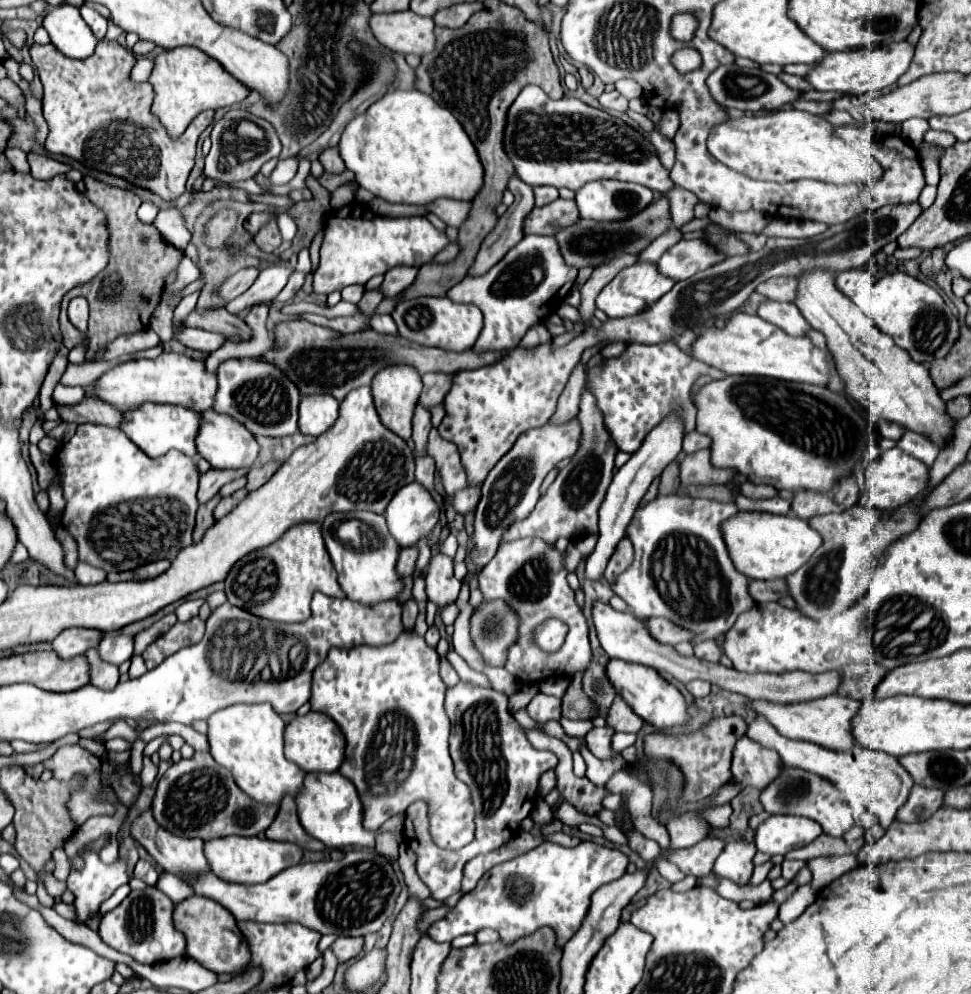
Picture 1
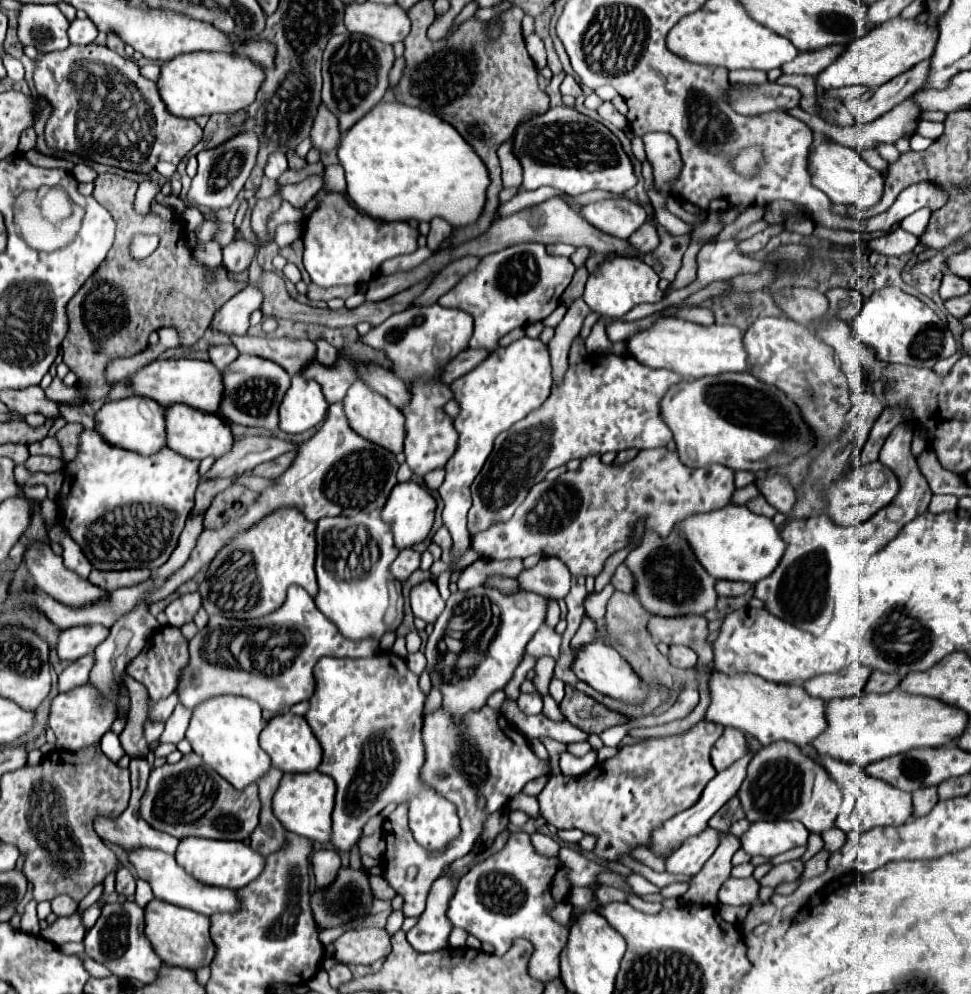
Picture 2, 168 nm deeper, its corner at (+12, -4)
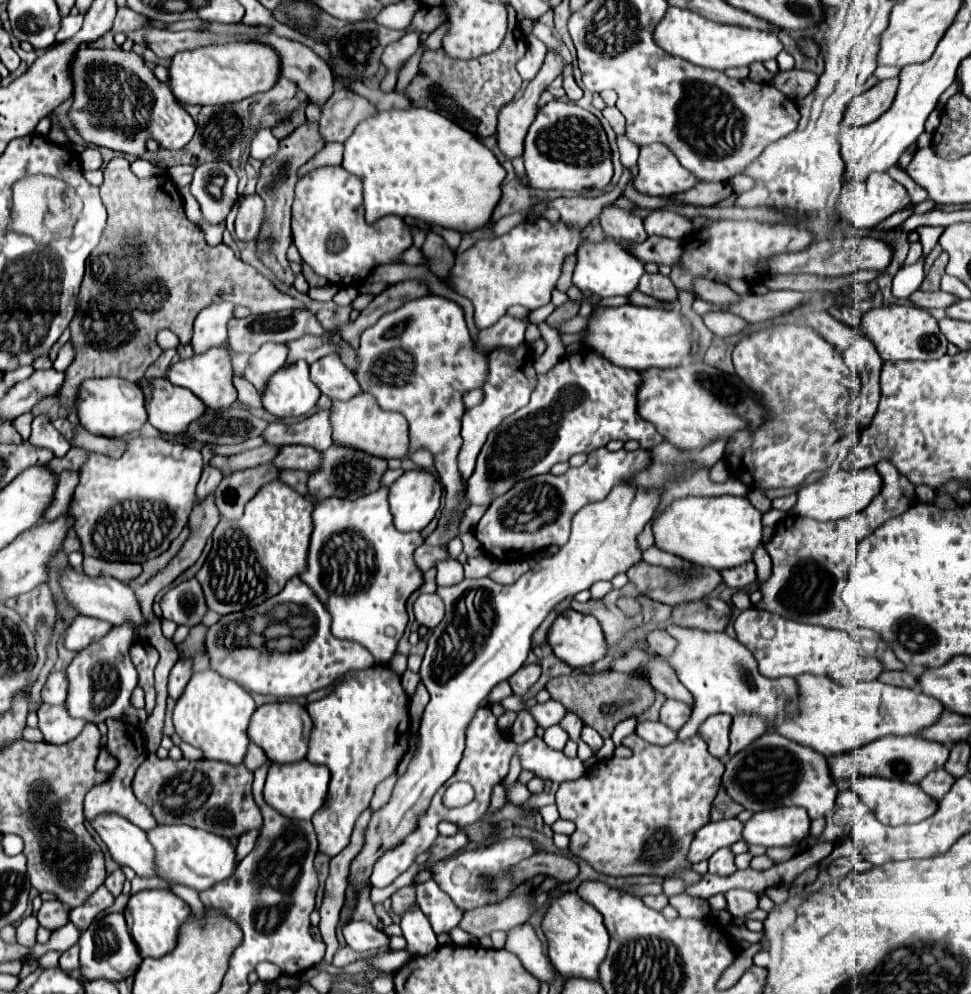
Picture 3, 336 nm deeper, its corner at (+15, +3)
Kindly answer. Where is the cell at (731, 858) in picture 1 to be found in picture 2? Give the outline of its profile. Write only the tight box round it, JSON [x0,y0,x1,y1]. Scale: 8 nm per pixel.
[718,877,760,907]

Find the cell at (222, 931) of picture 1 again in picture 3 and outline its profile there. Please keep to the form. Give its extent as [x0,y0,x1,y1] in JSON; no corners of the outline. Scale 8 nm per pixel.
[125,890,191,958]

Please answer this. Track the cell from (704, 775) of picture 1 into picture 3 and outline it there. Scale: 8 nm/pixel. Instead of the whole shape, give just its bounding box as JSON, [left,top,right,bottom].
[555,732,723,878]

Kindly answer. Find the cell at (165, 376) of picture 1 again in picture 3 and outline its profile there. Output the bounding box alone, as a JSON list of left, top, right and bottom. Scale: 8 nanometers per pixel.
[165,348,237,410]

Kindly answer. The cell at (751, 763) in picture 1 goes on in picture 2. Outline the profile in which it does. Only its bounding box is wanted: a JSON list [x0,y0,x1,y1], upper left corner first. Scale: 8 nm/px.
[712,727,746,771]

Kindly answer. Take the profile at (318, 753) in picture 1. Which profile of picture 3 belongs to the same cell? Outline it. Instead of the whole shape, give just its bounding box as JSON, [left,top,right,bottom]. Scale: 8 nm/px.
[249,702,313,764]

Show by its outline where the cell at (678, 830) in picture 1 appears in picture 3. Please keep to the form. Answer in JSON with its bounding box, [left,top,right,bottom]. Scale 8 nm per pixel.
[725,714,765,760]

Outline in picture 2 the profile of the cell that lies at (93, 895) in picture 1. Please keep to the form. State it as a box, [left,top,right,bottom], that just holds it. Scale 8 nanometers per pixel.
[40,913,86,945]

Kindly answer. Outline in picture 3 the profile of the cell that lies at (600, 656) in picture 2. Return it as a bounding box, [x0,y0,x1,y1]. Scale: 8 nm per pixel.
[547,608,609,668]

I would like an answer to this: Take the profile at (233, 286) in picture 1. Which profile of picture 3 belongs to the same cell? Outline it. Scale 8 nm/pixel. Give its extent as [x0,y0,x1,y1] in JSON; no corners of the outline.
[235,194,265,242]

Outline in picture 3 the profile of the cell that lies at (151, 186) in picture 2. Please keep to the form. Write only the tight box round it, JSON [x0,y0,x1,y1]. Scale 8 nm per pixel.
[131,158,165,178]

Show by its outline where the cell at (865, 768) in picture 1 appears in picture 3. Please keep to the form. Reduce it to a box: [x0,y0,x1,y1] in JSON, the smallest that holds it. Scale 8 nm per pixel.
[847,776,937,826]

